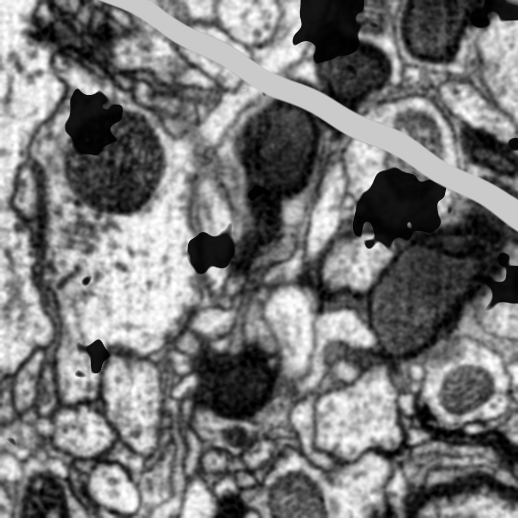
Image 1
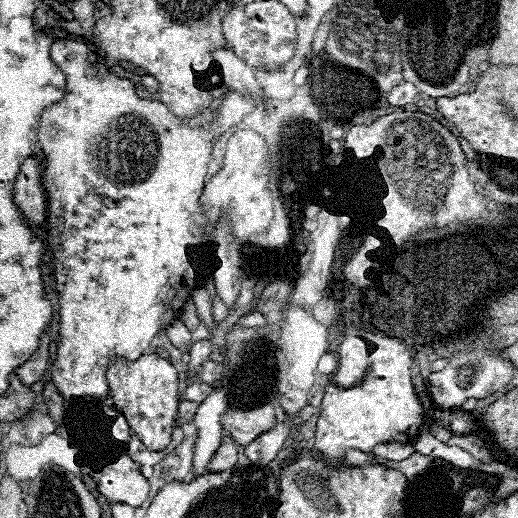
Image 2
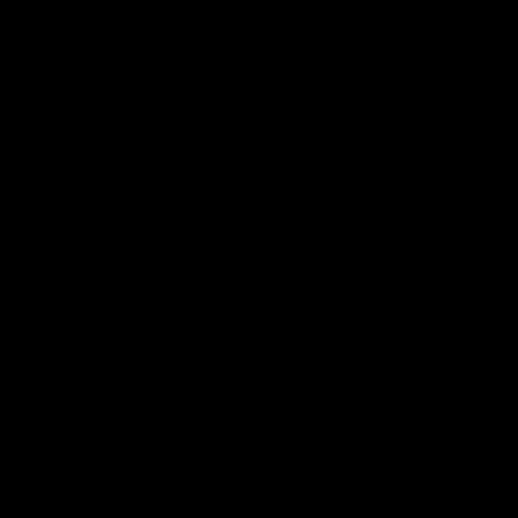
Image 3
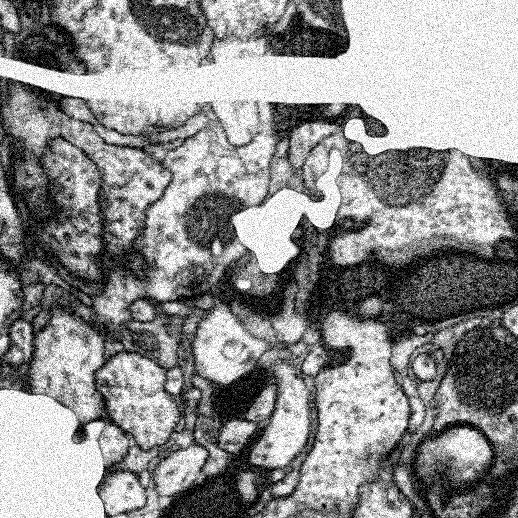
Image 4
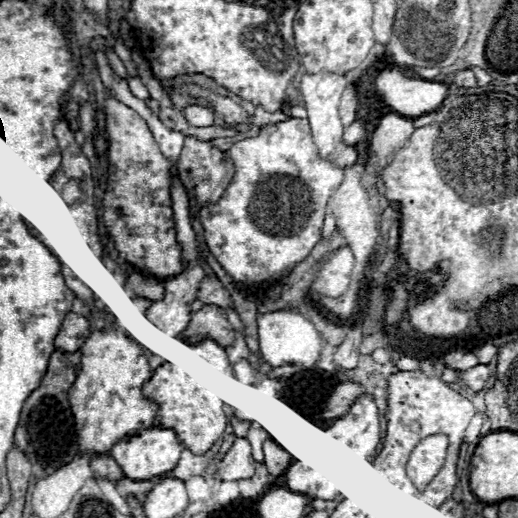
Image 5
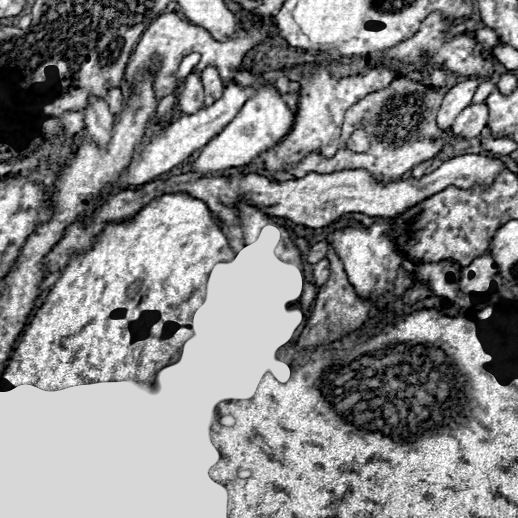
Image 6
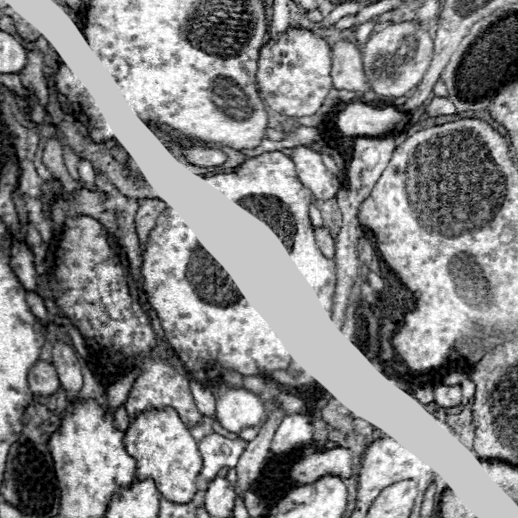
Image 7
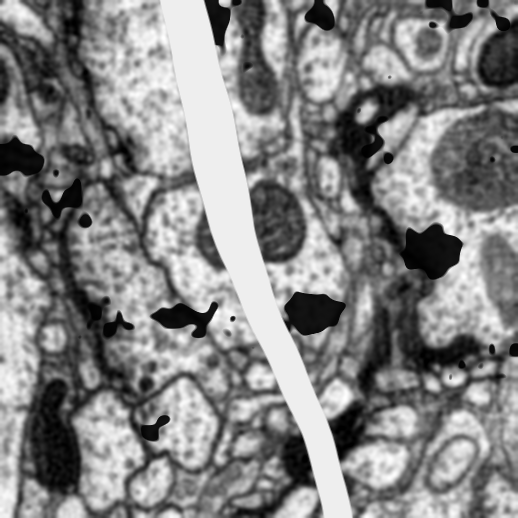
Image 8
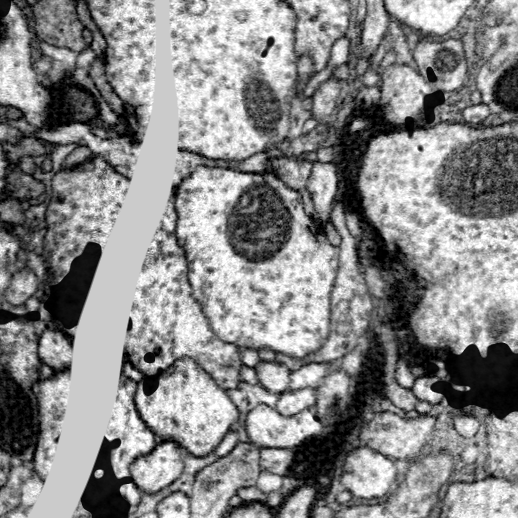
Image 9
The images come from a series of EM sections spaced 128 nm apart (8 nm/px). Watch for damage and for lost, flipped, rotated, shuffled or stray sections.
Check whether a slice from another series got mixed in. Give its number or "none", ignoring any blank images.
6

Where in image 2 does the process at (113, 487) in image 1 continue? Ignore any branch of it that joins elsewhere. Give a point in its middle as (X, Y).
(122, 482)

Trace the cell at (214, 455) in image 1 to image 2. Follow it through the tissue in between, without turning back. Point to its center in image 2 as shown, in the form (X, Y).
(225, 460)

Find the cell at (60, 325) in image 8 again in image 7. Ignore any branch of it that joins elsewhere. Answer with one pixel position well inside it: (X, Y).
(44, 380)

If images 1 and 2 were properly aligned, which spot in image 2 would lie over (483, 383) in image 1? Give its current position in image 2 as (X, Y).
(493, 360)

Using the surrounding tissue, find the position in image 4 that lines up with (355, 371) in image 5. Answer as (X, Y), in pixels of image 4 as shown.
(291, 373)

